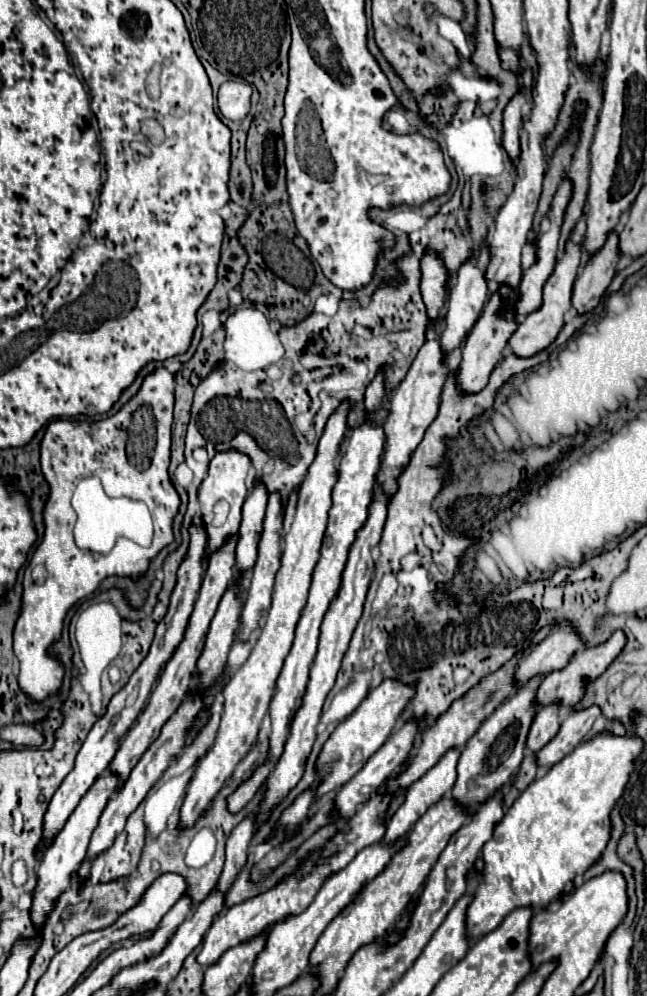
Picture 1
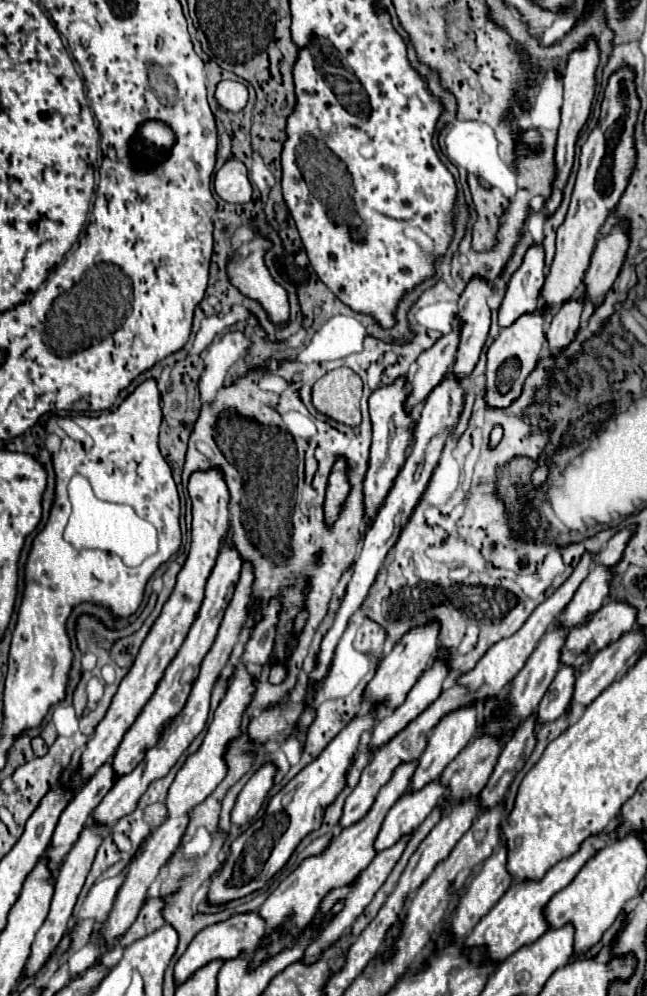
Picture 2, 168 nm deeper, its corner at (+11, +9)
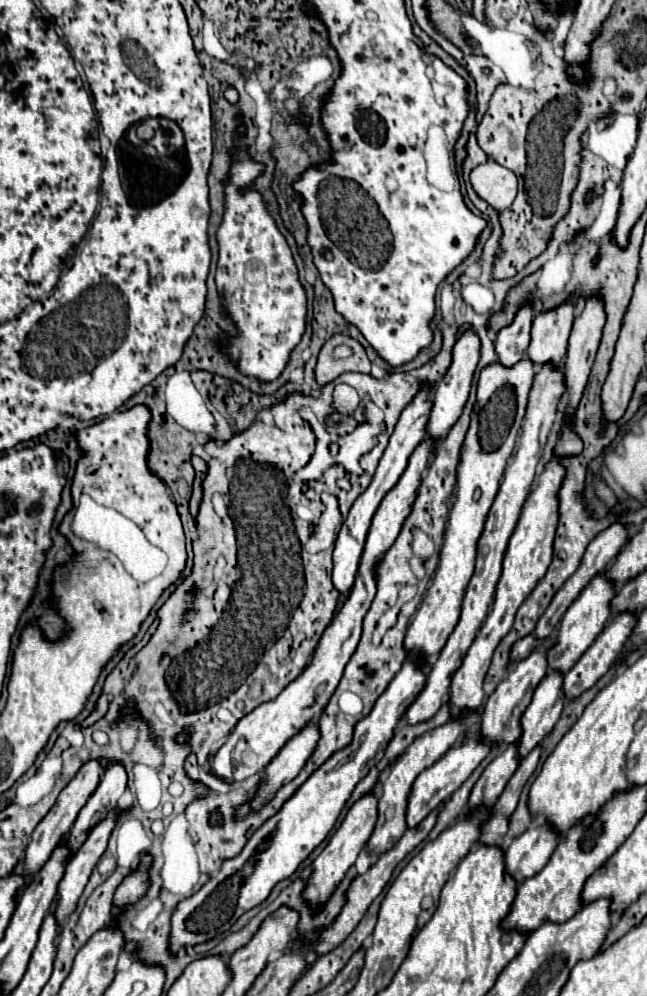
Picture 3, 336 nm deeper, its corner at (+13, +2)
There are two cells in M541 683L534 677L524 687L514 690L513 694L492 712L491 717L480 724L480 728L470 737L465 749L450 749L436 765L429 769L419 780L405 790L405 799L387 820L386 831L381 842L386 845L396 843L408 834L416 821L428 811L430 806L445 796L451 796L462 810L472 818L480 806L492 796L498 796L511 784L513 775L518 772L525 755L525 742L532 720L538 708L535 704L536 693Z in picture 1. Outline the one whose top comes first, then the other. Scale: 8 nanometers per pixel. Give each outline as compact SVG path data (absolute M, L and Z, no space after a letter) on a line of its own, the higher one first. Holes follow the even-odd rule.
M534 677L524 687L514 690L513 694L492 712L491 717L480 724L480 728L470 737L465 749L461 750L457 761L457 779L451 789L451 798L472 818L480 806L492 796L498 796L511 784L513 775L518 772L525 755L525 742L532 720L538 708L535 704L536 693L541 683Z
M458 749L448 750L448 753L445 753L444 757L440 761L437 761L432 769L429 769L419 780L414 781L410 787L406 788L405 799L400 804L400 808L387 820L384 838L381 840L383 844L394 844L398 839L406 836L410 829L412 829L412 826L428 811L430 806L434 805L437 801L441 801L441 798L451 794L452 786L457 779L456 766L460 758L460 752L461 750Z

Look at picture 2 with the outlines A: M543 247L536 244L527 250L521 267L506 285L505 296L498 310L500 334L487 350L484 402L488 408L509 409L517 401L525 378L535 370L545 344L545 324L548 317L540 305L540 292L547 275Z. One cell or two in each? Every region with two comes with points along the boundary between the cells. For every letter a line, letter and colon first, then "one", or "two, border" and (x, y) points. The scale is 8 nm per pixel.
A: two, border (540, 308), (521, 315), (511, 324), (501, 329)

